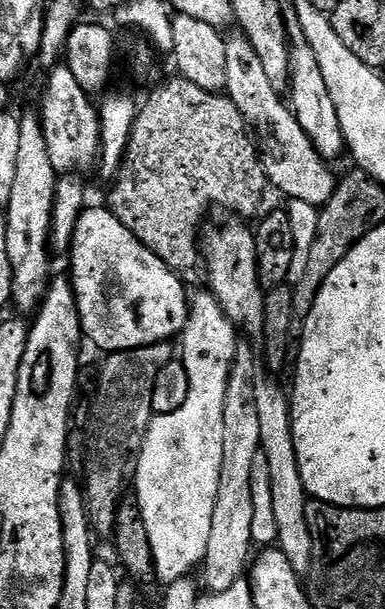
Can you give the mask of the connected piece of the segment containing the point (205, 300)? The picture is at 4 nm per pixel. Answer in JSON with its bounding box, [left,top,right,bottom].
[134,291,238,586]

